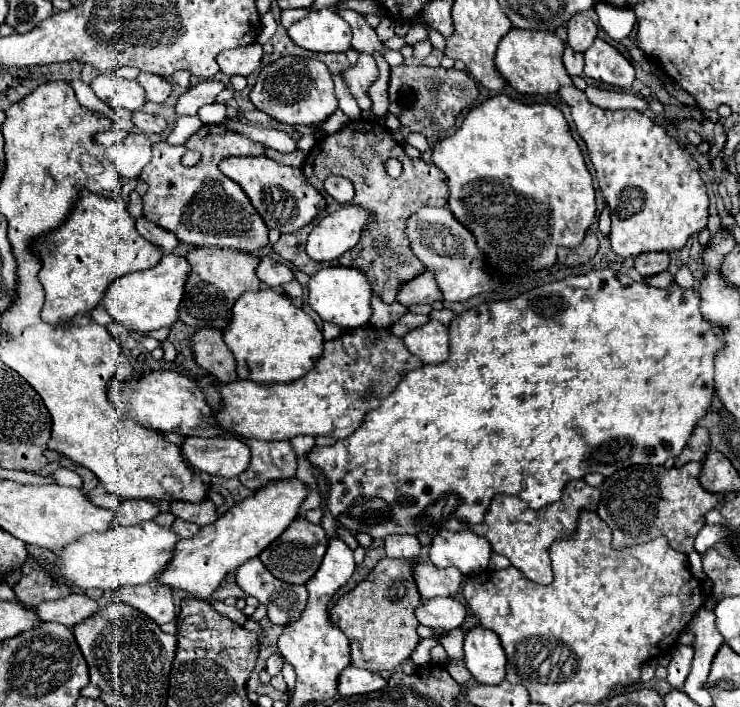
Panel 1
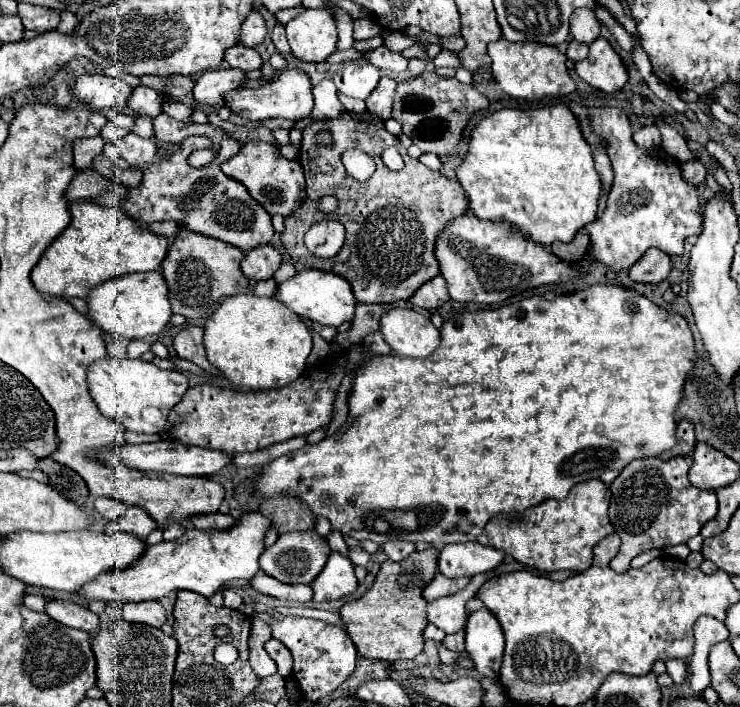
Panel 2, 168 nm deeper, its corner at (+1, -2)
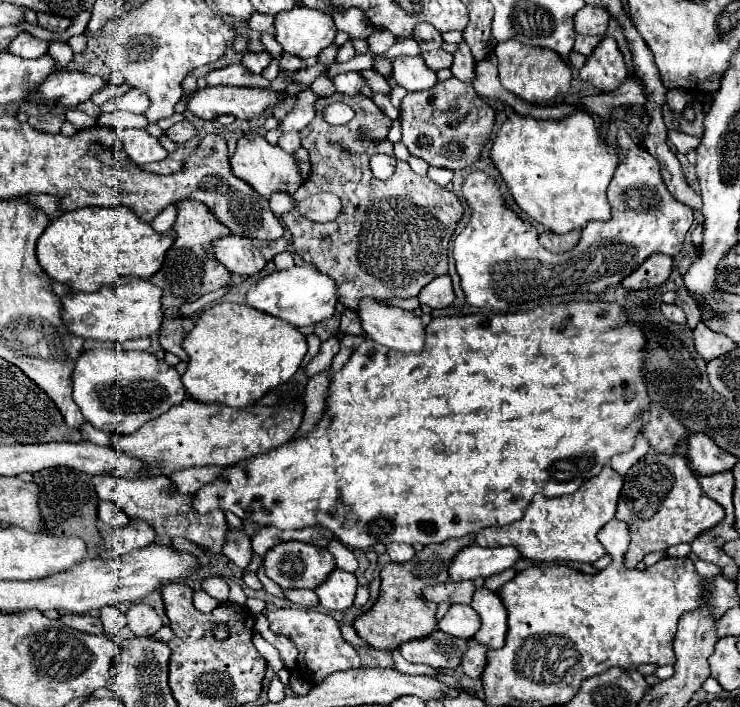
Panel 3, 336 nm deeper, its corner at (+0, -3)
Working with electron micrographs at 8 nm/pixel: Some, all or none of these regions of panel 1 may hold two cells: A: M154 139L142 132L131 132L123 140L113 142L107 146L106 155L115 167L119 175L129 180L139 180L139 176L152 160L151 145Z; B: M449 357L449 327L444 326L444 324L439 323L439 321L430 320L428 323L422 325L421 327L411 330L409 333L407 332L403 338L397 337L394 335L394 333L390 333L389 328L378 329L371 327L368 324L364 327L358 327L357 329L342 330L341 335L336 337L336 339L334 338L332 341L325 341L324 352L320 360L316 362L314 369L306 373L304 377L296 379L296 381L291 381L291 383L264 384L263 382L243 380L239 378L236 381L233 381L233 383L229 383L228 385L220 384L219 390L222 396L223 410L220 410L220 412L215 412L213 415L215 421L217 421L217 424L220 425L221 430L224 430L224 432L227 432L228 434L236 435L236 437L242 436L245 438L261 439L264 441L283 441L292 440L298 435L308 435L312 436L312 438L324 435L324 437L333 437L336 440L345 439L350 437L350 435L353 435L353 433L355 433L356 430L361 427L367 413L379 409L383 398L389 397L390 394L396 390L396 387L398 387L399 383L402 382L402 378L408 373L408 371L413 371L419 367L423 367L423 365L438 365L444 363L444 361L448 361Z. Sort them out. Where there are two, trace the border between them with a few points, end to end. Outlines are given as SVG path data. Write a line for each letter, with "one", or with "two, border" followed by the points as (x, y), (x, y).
A: one
B: two, border (403, 337), (404, 344), (423, 364)

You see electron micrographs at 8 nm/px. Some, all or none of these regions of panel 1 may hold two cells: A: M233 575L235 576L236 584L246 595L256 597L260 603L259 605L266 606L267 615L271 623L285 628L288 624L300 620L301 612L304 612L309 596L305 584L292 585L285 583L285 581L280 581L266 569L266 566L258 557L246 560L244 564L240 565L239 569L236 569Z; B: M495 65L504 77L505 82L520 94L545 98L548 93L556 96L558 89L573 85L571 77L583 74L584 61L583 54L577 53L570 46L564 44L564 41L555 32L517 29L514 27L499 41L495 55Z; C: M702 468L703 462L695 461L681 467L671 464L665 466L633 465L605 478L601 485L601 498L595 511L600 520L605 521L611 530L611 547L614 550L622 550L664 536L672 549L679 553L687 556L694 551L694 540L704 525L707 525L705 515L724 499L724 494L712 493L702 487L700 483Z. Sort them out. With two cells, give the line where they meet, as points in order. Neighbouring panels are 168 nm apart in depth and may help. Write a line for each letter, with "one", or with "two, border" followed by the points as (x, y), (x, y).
A: one
B: two, border (567, 46), (562, 53), (562, 64), (570, 77)
C: one

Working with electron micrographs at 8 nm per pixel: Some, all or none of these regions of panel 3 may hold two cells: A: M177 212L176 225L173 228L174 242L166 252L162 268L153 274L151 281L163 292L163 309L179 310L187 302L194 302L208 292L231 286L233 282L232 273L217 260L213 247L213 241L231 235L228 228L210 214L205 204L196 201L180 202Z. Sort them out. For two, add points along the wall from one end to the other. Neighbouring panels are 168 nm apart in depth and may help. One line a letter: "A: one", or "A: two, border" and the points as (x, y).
A: one

